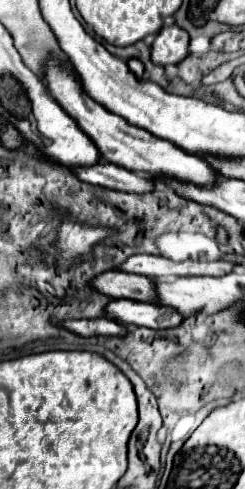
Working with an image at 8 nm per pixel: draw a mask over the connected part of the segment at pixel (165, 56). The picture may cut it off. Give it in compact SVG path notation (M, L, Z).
M177 24L163 26L151 46L151 60L159 66L179 64L187 56L187 46L189 34L183 28Z

